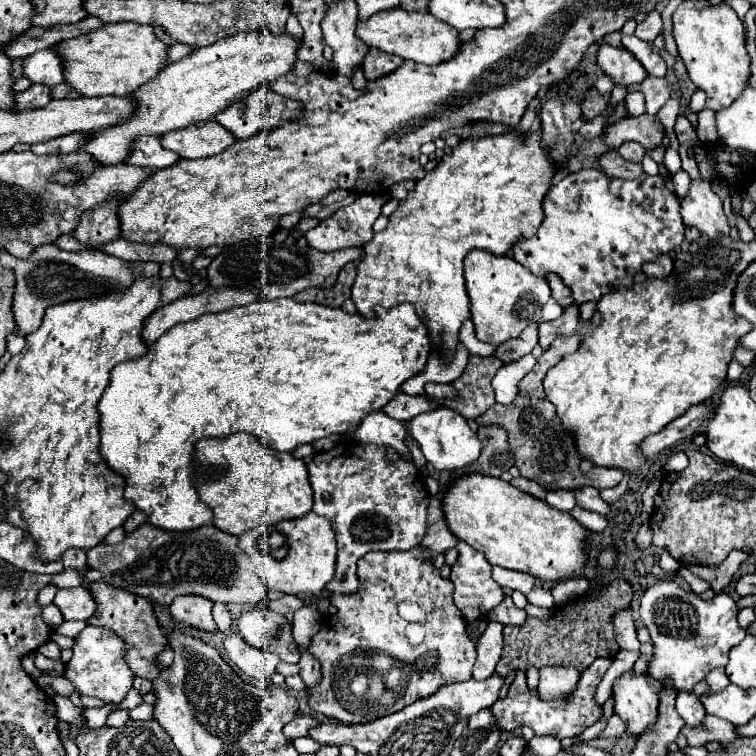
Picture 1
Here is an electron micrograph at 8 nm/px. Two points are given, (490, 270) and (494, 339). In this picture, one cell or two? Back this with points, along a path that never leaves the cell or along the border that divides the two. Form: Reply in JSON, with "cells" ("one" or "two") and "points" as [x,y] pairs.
{"cells":"one","points":[[485,281],[487,309]]}

